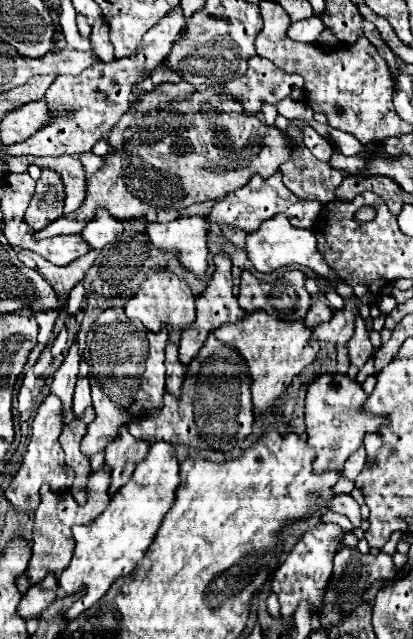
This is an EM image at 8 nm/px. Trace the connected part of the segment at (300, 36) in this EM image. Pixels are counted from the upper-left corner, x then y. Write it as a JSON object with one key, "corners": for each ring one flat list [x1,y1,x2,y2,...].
{"corners":[[311,16,305,20,292,22,287,35,297,42,315,42,323,32,323,28,325,28,323,22,317,16]]}

